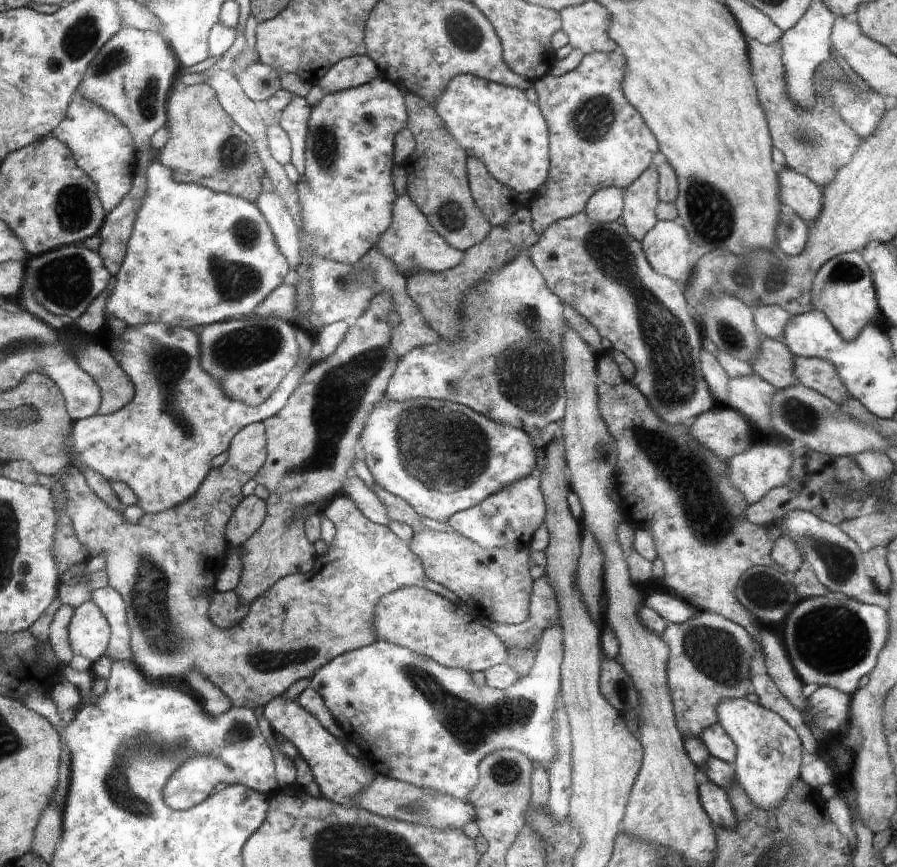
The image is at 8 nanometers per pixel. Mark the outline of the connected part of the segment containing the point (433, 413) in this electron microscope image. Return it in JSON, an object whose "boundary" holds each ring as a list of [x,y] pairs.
{"boundary":[[[425,398],[379,400],[365,422],[359,451],[376,485],[405,500],[421,517],[440,522],[449,521],[520,477],[535,472],[537,464],[537,451],[525,431],[494,422],[458,403]]]}

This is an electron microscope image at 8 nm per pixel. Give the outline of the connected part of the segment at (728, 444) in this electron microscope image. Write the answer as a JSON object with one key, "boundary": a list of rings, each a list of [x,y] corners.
{"boundary":[[[720,407],[702,413],[690,423],[689,433],[726,462],[744,453],[750,446],[750,430],[746,420],[730,408]]]}

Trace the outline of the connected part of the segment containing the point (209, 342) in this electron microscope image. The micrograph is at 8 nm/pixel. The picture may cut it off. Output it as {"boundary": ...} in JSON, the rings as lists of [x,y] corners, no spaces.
{"boundary":[[[256,312],[250,317],[205,326],[199,334],[205,369],[221,382],[230,398],[253,407],[270,398],[301,356],[300,344],[296,344],[294,328],[288,320],[264,318]]]}

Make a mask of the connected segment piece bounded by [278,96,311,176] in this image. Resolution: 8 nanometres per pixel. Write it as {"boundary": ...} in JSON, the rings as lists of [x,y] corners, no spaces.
{"boundary":[[[295,96],[280,112],[282,114],[278,126],[285,131],[292,140],[292,163],[294,168],[303,175],[305,171],[306,139],[309,133],[309,119],[311,118],[311,106],[304,97]]]}

